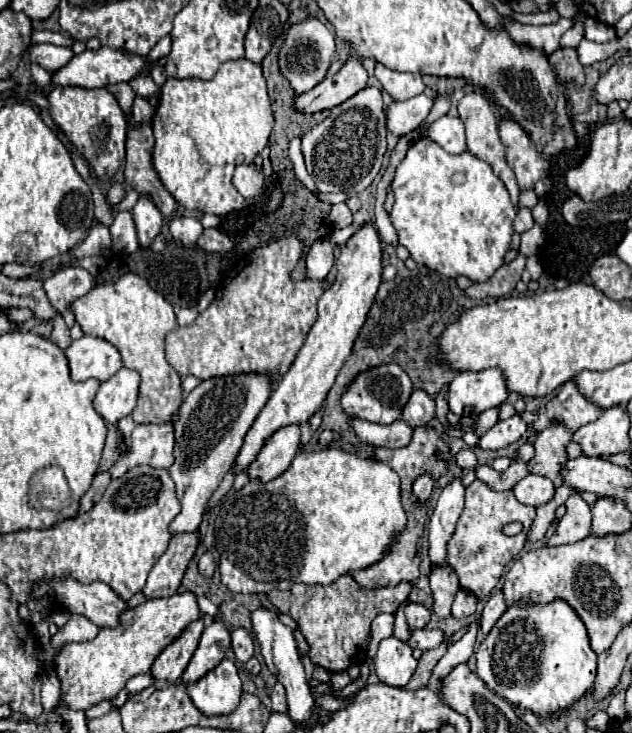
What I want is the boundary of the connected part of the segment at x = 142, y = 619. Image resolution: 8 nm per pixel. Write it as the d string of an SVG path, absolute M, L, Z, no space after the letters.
M184 591L168 599L154 599L128 609L122 613L118 627L100 629L92 641L64 645L56 657L56 673L62 683L62 699L76 711L86 711L102 701L114 699L130 677L148 673L154 659L172 641L176 641L192 621L200 619L200 615L202 613L196 595L192 591Z

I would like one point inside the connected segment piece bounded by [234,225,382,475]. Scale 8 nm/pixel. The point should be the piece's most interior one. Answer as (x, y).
(342, 309)

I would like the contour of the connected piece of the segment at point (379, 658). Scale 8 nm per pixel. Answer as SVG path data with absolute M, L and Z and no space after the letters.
M388 637L380 641L374 667L382 683L404 687L416 669L416 659L412 657L412 649L404 641Z

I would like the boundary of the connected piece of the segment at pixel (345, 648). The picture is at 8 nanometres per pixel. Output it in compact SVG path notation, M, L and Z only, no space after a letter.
M342 575L338 581L334 581L334 585L326 587L296 583L288 591L272 589L268 593L268 599L280 613L288 613L298 623L302 635L310 645L310 661L330 673L336 673L346 671L352 665L362 665L366 661L372 619L378 613L386 611L388 601L394 601L396 609L400 605L394 597L390 597L390 593L392 589L362 589L352 579L352 575Z

